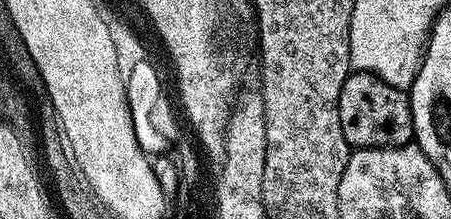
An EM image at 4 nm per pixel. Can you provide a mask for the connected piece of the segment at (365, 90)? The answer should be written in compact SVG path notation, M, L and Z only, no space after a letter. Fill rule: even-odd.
M352 72L347 75L339 97L339 119L341 132L345 132L345 140L352 148L372 150L405 146L415 137L410 97L371 74Z

